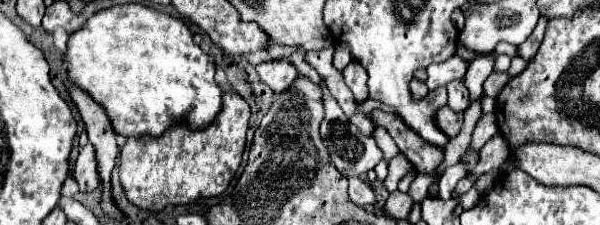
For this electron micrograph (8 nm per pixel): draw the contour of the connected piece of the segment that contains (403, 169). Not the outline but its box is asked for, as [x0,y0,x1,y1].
[384,153,415,193]

